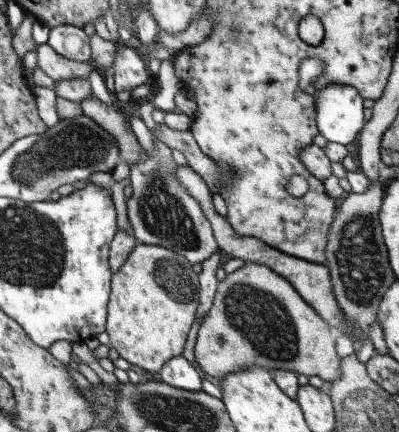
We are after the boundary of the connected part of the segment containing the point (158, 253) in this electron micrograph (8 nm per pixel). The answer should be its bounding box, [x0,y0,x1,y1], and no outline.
[105,244,199,378]

